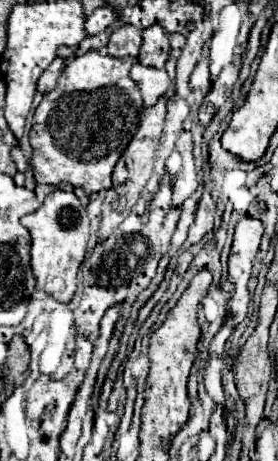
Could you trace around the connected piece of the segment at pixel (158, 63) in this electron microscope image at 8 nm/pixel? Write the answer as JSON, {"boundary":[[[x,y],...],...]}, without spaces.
{"boundary":[[[152,25],[142,31],[142,47],[138,55],[138,63],[164,69],[164,63],[170,55],[170,41],[168,33],[160,25]]]}

